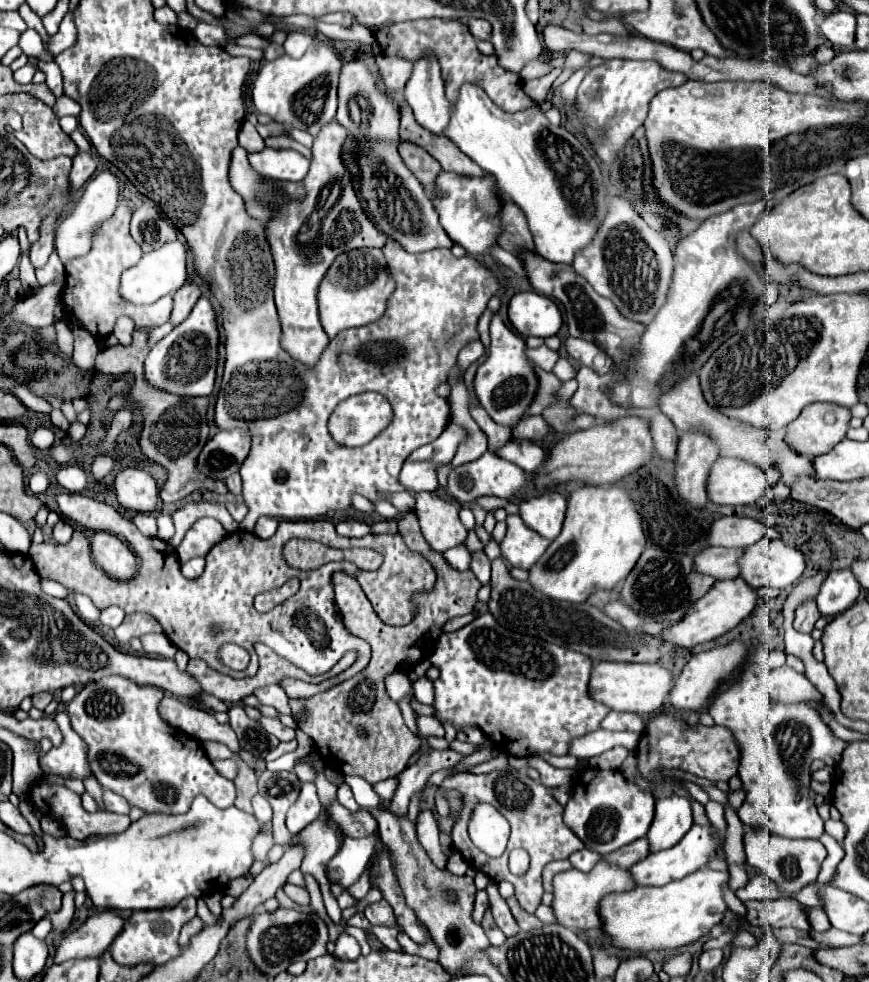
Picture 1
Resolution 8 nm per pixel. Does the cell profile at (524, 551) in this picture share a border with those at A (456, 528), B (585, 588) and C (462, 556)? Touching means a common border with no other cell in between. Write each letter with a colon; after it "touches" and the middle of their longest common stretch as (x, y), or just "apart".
A: apart
B: touches (539, 557)
C: apart

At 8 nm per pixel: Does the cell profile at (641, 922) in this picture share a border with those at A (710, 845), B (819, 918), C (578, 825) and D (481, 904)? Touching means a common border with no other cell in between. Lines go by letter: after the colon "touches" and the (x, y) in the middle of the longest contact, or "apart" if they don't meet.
A: touches (671, 881)
B: apart
C: apart
D: apart

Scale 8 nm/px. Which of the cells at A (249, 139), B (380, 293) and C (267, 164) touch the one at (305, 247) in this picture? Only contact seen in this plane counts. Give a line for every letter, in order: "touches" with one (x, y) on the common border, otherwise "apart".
A: touches (244, 149)
B: touches (323, 277)
C: touches (255, 170)

